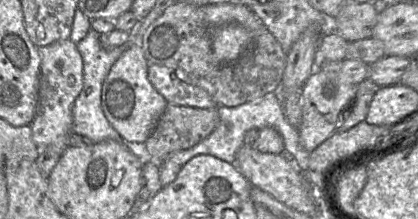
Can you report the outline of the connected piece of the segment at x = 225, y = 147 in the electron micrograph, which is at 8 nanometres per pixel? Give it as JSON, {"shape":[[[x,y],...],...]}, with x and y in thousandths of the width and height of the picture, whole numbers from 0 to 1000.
{"shape":[[[665,420],[641,425],[617,457],[565,489],[519,489],[526,534],[526,562],[519,584],[495,630],[464,671],[407,703],[400,717],[402,731],[411,731],[431,758],[438,758],[471,708],[502,708],[543,744],[562,749],[565,703],[584,658],[581,639],[586,607],[598,589],[624,594],[636,580],[651,580],[672,612],[679,644],[679,680],[703,712],[703,726],[715,758],[715,781],[734,781],[742,699],[718,658],[713,589],[689,562],[670,457],[665,452]]]}

